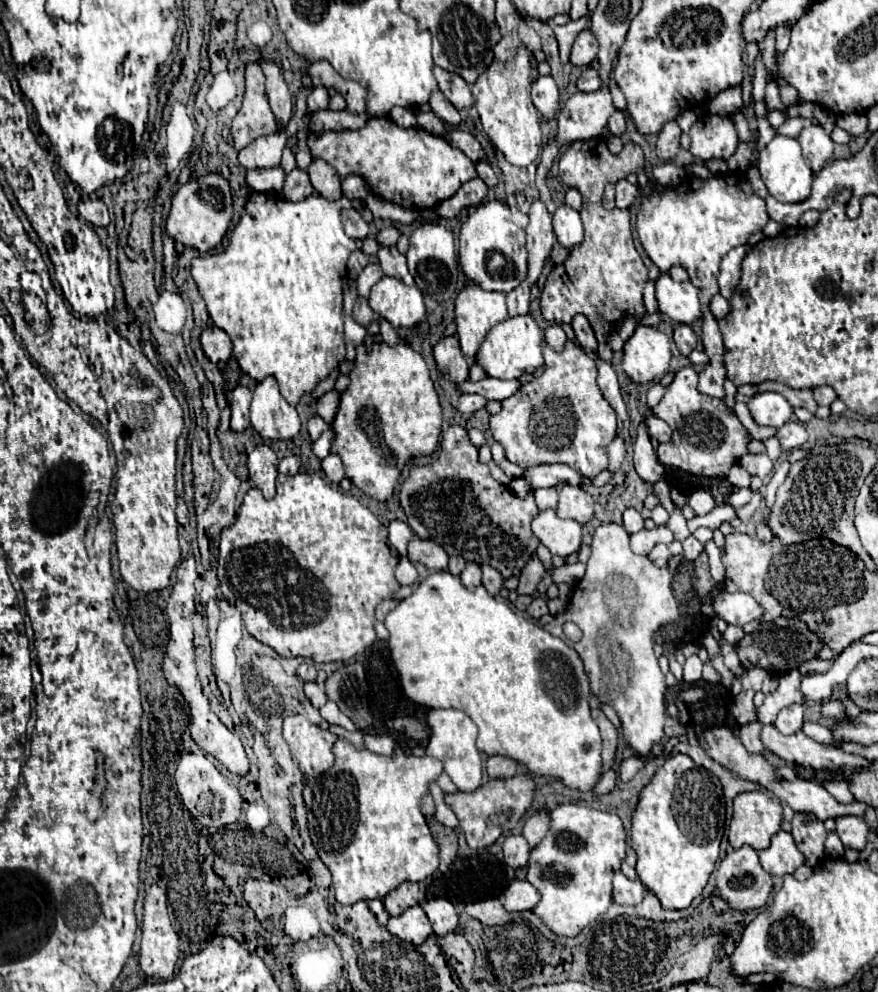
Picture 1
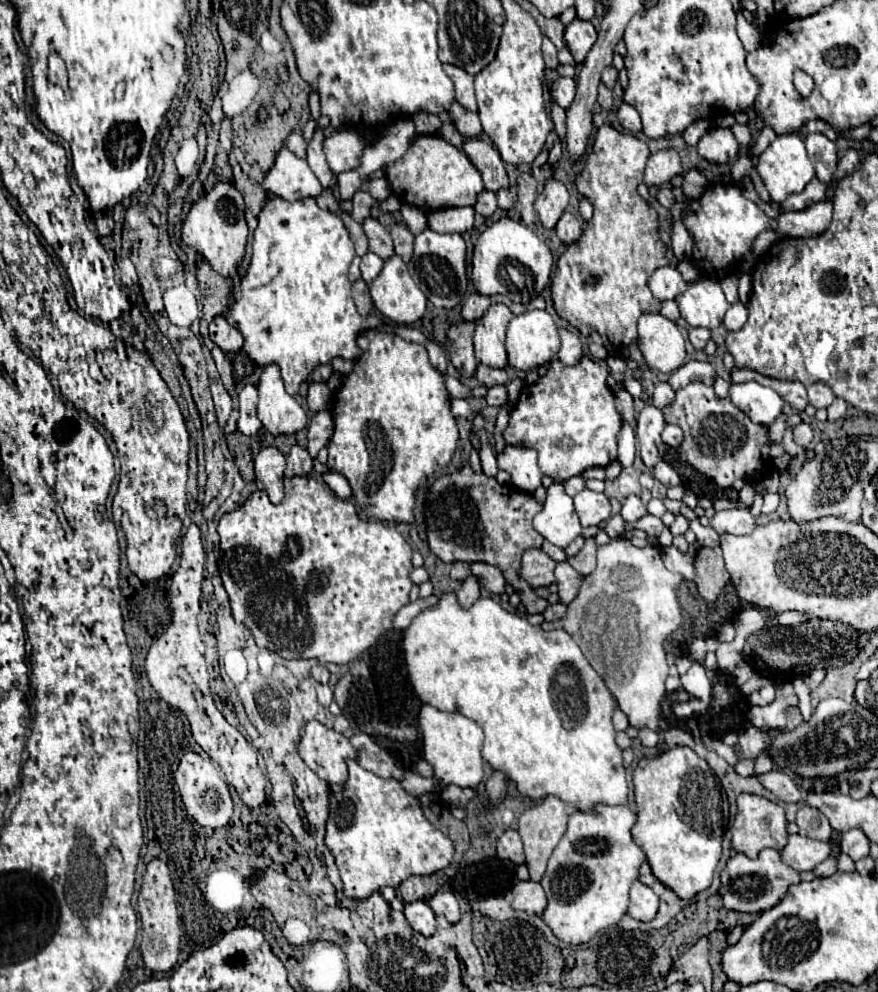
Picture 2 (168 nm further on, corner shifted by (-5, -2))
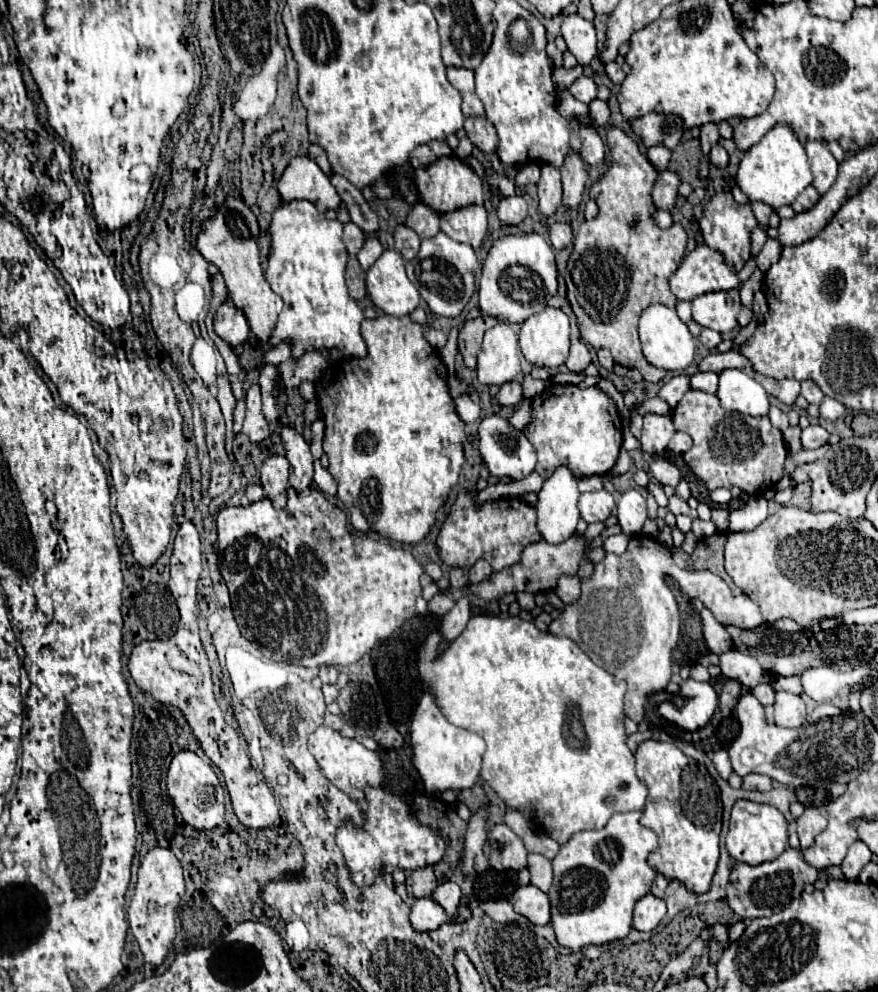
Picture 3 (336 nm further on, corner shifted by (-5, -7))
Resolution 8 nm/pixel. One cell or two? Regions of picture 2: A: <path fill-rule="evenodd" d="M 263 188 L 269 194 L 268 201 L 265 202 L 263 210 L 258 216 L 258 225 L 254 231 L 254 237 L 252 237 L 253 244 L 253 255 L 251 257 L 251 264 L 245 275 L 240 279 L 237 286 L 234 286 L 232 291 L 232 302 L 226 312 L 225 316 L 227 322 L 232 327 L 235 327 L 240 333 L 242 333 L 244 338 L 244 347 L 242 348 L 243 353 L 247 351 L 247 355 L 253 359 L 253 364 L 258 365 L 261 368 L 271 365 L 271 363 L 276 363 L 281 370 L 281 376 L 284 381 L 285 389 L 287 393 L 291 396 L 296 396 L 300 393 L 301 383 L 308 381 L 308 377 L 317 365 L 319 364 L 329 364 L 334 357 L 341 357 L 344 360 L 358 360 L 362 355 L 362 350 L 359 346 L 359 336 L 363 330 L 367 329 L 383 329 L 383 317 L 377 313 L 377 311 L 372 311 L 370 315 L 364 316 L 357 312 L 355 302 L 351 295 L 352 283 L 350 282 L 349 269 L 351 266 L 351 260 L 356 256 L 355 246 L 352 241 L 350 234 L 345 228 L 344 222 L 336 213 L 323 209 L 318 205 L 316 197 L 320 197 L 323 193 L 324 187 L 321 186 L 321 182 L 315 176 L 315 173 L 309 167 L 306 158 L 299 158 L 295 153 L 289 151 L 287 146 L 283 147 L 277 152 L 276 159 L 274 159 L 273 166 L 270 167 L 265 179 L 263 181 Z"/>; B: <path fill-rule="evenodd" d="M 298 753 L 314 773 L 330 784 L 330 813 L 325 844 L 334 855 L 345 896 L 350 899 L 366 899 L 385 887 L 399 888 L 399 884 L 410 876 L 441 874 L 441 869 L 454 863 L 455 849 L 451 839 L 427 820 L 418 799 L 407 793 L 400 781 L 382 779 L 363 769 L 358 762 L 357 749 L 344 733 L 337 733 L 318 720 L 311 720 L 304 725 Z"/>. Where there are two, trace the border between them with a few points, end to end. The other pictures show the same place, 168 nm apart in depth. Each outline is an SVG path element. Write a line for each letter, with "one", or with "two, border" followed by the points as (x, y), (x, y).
A: two, border (269, 195), (280, 196), (290, 201), (307, 197), (315, 198)
B: two, border (357, 760), (350, 758), (346, 762), (347, 775), (343, 783), (340, 785), (330, 784)

